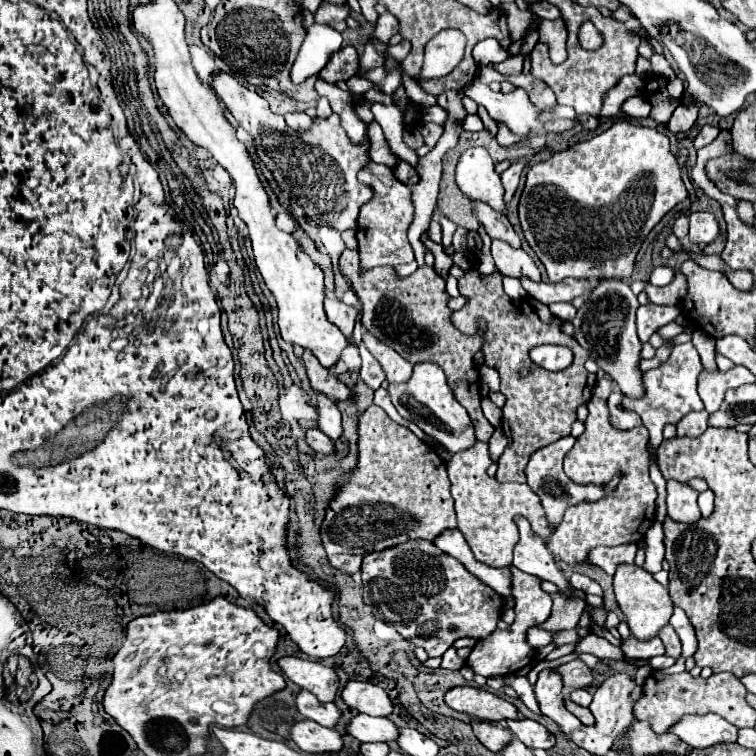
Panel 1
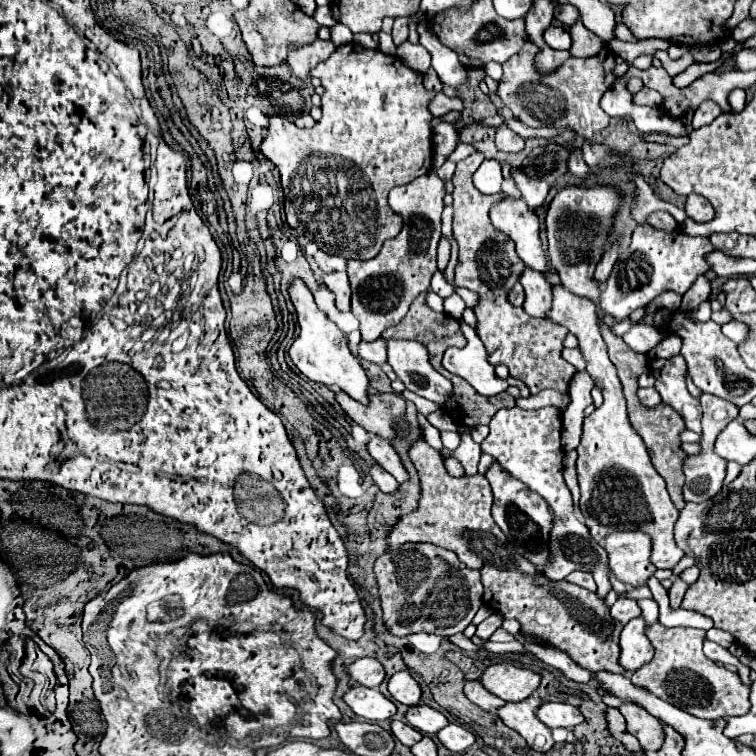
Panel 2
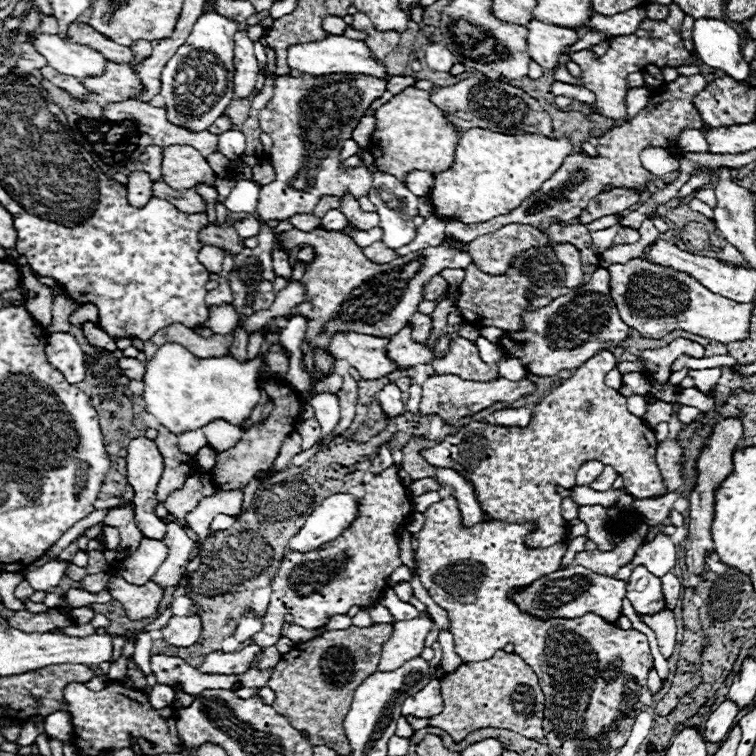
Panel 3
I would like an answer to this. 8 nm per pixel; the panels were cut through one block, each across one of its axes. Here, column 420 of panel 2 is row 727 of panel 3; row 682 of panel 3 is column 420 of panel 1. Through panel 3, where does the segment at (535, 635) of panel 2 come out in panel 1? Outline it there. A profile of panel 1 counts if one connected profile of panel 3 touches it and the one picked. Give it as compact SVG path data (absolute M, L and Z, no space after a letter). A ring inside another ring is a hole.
M370 406L360 416L358 434L360 434L358 468L354 470L350 480L338 488L334 500L326 510L326 518L322 522L322 544L326 548L330 564L348 574L354 574L356 570L360 570L362 558L370 550L372 552L384 550L384 548L390 548L408 540L420 540L420 538L432 542L444 530L458 528L456 510L450 494L450 480L446 476L446 462L438 456L434 448L418 440L408 428L390 420L390 416L380 406Z

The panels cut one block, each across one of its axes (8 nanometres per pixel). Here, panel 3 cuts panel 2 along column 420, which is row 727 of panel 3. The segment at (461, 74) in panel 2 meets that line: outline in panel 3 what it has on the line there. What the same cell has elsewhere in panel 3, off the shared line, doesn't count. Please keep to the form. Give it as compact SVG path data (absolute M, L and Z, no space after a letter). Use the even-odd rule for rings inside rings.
M26 722L22 726L22 736L18 740L18 744L32 744L36 740L36 736L44 734L44 724L36 724L36 722Z

